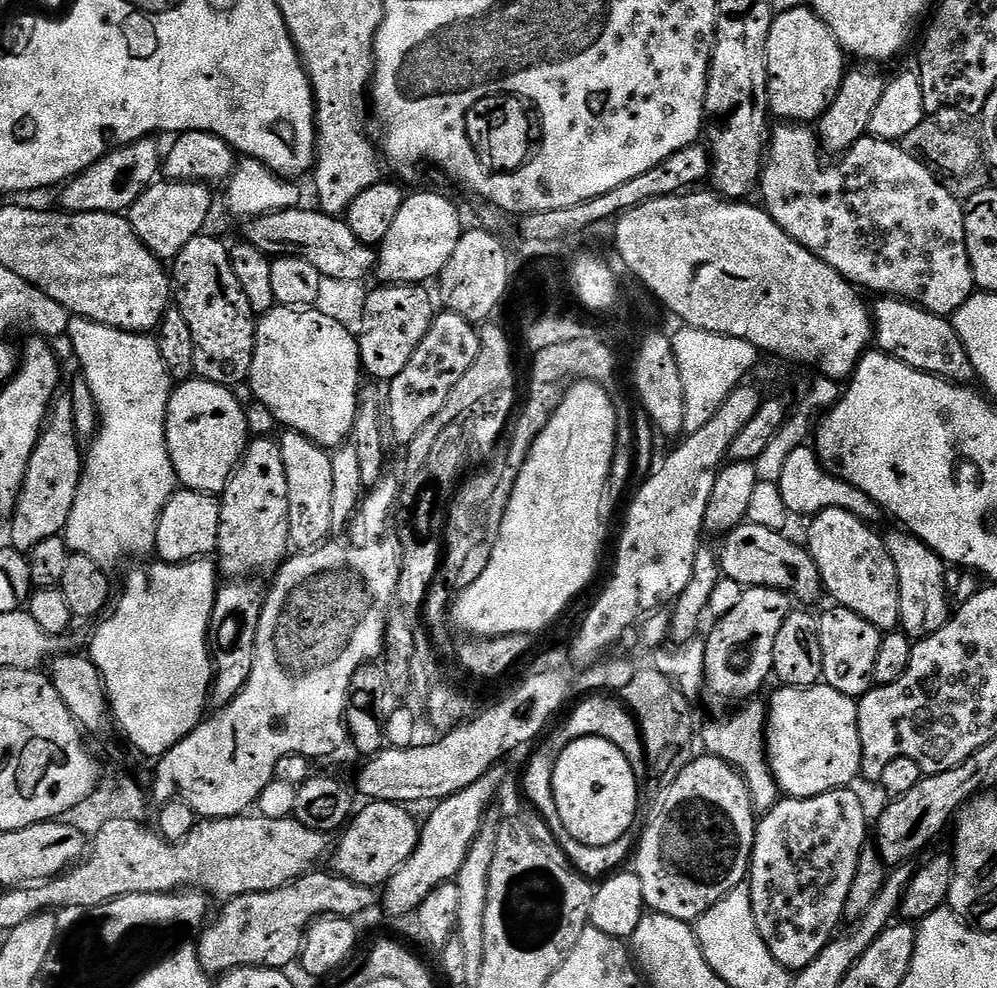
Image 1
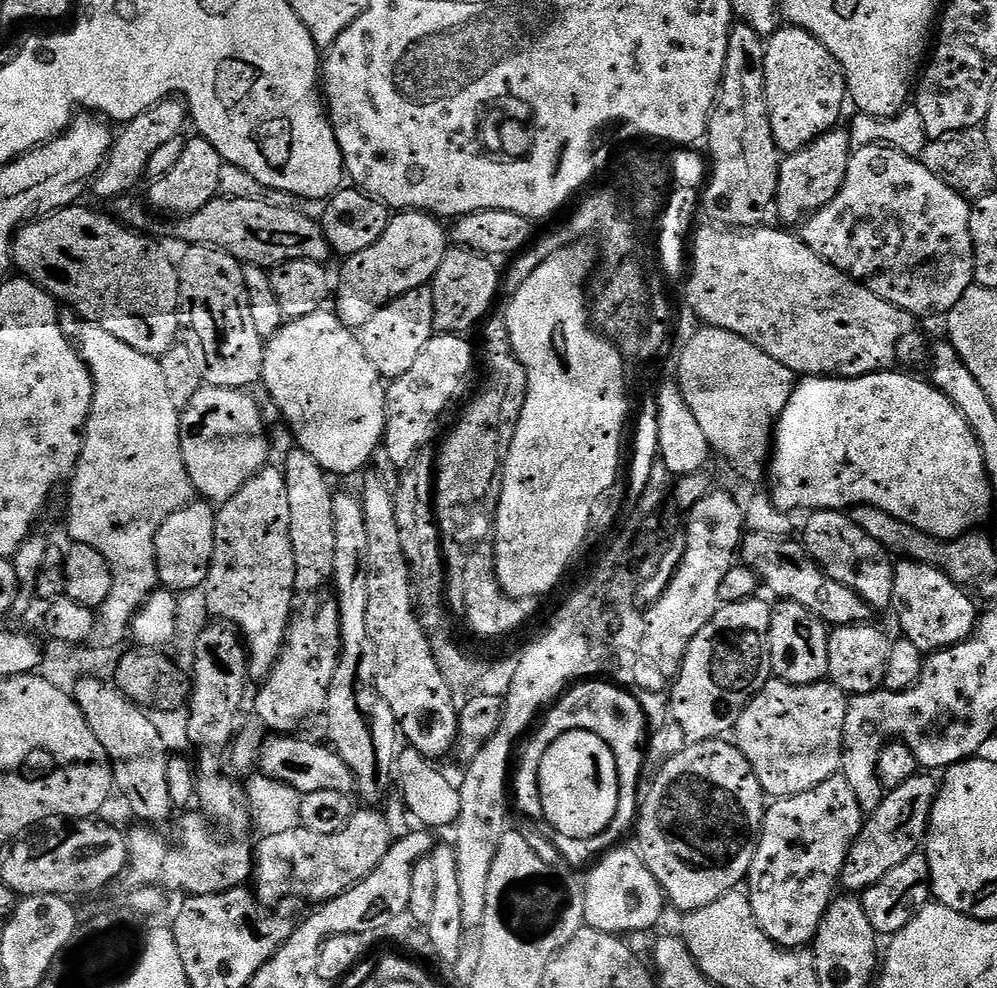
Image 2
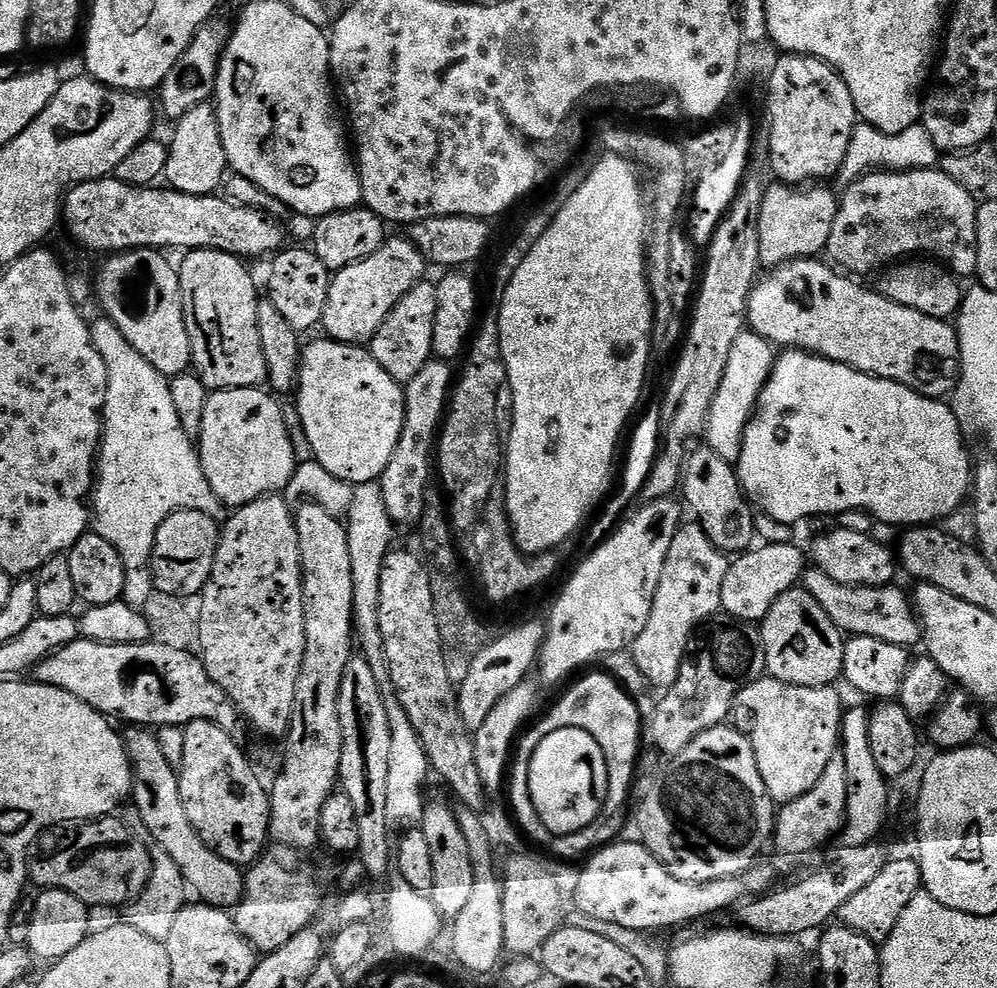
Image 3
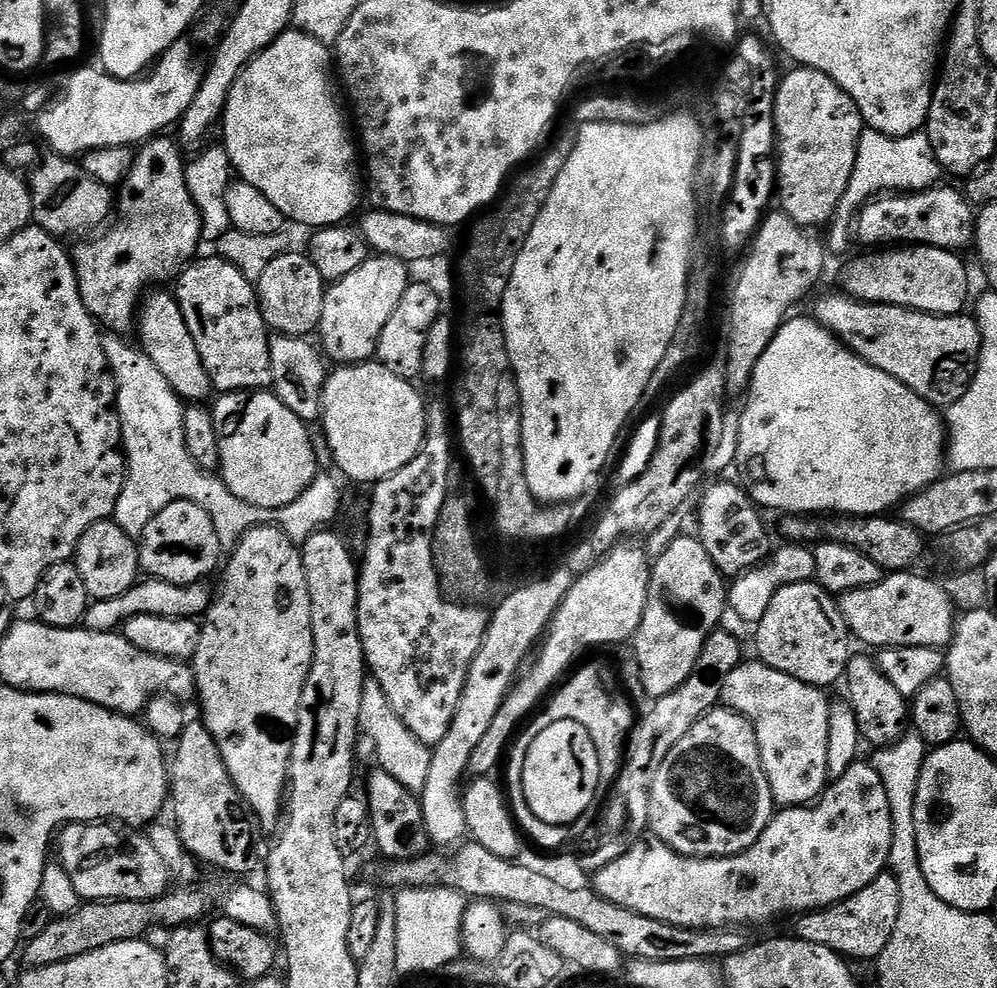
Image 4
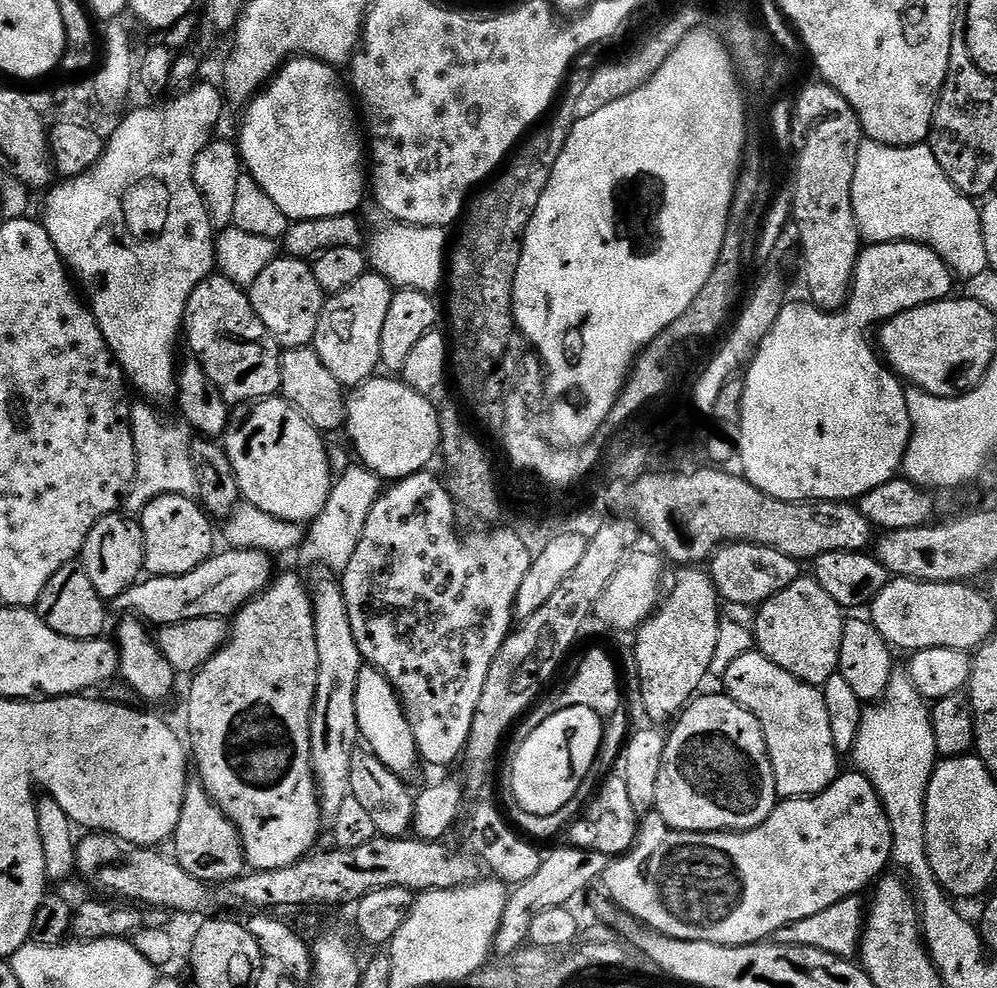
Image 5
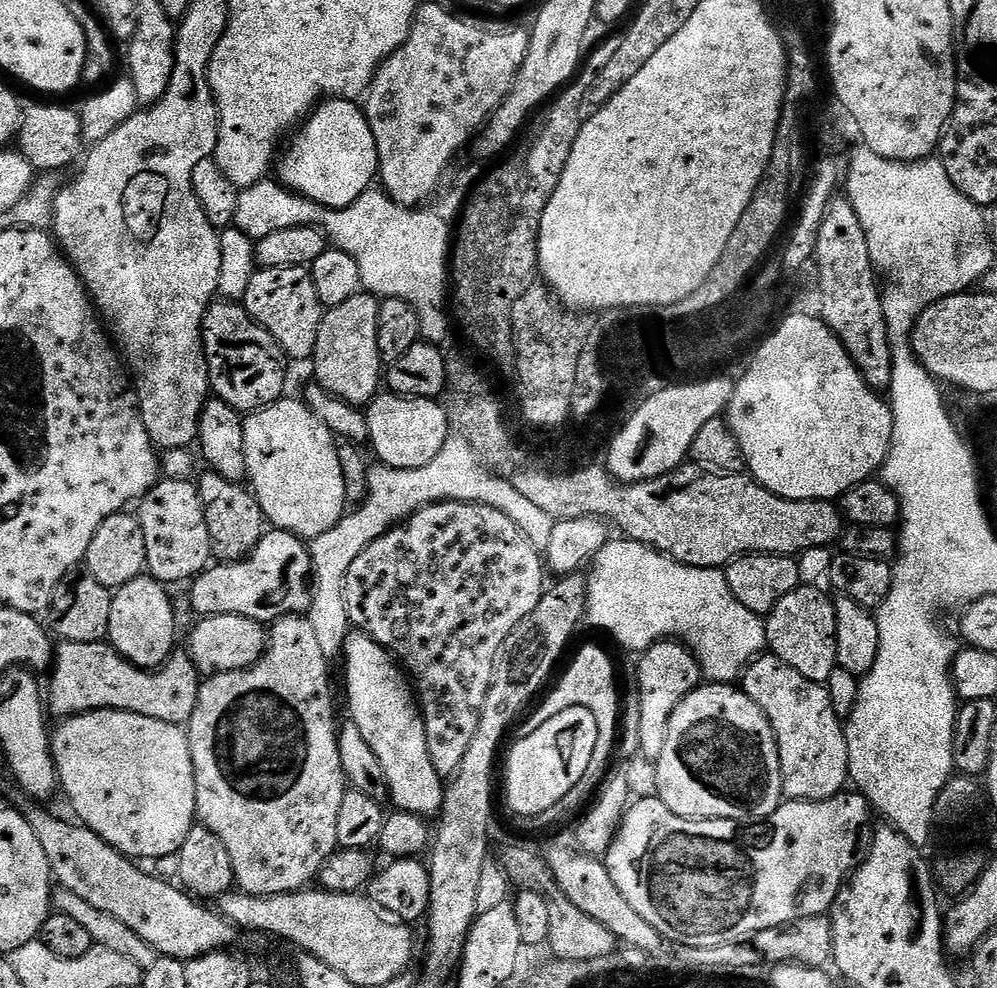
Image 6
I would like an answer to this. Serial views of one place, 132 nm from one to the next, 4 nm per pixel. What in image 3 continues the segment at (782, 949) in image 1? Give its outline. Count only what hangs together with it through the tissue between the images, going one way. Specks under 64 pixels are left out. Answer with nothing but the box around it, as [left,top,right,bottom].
[774,750,848,852]

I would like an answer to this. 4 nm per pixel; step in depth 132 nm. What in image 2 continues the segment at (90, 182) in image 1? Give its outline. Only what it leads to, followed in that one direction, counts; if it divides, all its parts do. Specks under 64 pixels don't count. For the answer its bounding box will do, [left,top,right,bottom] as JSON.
[90,98,190,200]

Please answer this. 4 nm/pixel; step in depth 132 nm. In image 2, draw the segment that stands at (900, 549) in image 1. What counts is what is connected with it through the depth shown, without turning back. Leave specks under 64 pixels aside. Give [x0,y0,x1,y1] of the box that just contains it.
[891,559,978,654]

